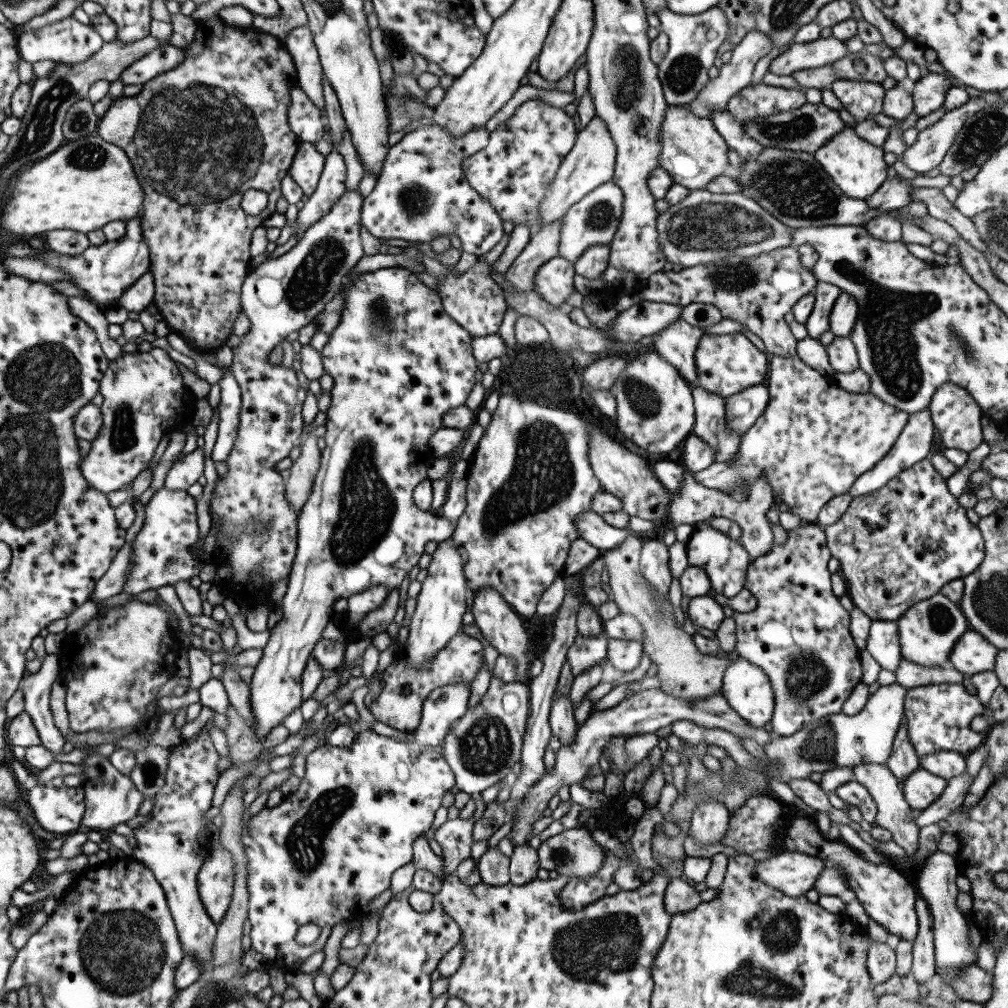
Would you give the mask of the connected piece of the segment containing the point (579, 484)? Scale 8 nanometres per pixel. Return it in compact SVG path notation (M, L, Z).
M509 394L498 396L497 406L490 413L490 422L483 431L477 447L469 457L468 469L466 472L466 489L465 500L466 505L464 512L456 518L456 527L450 536L451 546L455 548L455 552L461 558L461 572L465 578L465 588L470 591L471 596L477 594L479 588L493 588L508 606L522 619L529 618L535 614L536 604L541 598L541 594L553 584L555 578L564 575L565 560L567 560L567 552L571 546L571 542L578 537L576 528L574 527L575 515L580 512L590 510L590 500L595 492L601 490L599 481L592 473L590 464L588 463L588 431L587 424L581 420L579 416L565 412L565 410L557 408L547 408L541 404L533 402L519 401Z

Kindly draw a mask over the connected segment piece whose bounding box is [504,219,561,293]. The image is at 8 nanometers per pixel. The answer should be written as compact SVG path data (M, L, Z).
M557 219L555 223L541 226L535 234L531 234L528 243L504 272L505 280L508 280L518 293L533 291L533 275L536 268L556 256L560 222L561 219Z

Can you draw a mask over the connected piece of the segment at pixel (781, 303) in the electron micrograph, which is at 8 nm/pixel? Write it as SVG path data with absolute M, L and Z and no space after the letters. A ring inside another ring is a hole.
M784 246L750 258L733 255L717 262L682 268L678 272L661 270L647 277L645 287L640 289L637 296L639 300L665 302L681 307L691 303L712 304L719 309L722 318L739 322L746 330L758 336L765 345L765 352L775 356L795 356L797 341L791 334L788 324L783 321L783 316L802 296L815 288L816 281L813 269L805 268L801 264L796 247Z

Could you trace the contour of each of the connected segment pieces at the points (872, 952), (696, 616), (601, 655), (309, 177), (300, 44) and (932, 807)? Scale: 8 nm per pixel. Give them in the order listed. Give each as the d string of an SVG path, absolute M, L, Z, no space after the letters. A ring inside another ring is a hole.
M870 941L866 954L865 966L870 980L874 984L885 982L896 974L896 955L886 944Z
M711 594L695 596L689 600L684 611L690 628L704 628L715 632L723 621L723 608L713 599Z
M604 633L597 636L576 636L566 652L567 664L574 678L583 670L600 664L606 659L607 637Z
M299 143L293 155L288 175L302 190L302 194L309 196L316 187L324 165L324 156L315 150L315 144Z
M307 25L292 28L283 41L296 70L296 86L301 88L315 108L319 111L324 110L321 94L321 66Z
M964 770L959 776L947 780L941 796L916 814L914 818L915 825L921 829L924 826L936 824L940 820L947 818L962 804L972 779Z

